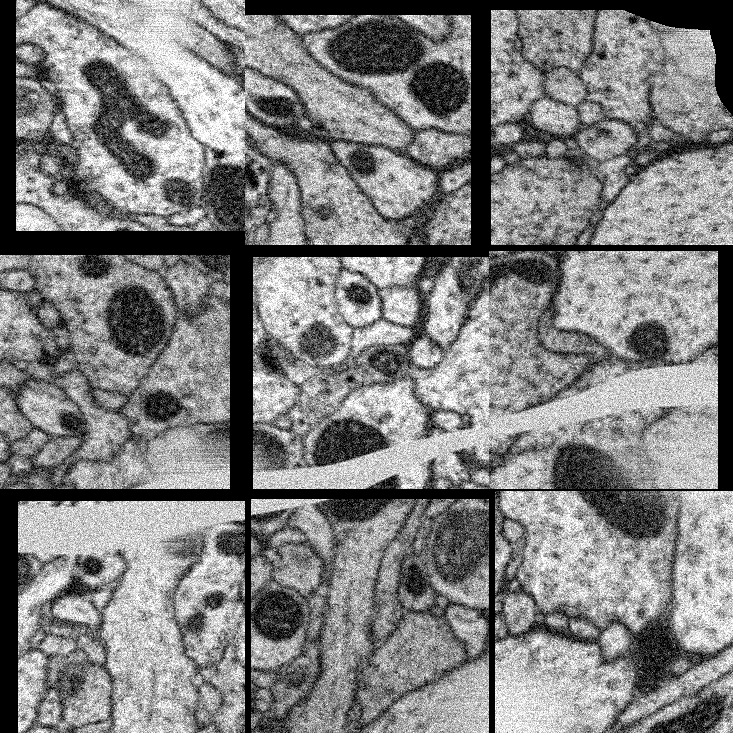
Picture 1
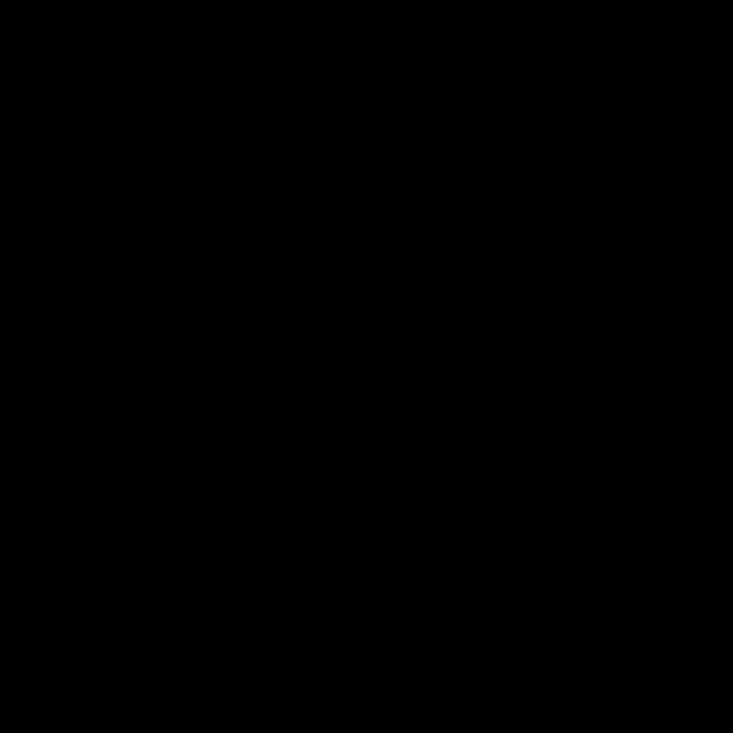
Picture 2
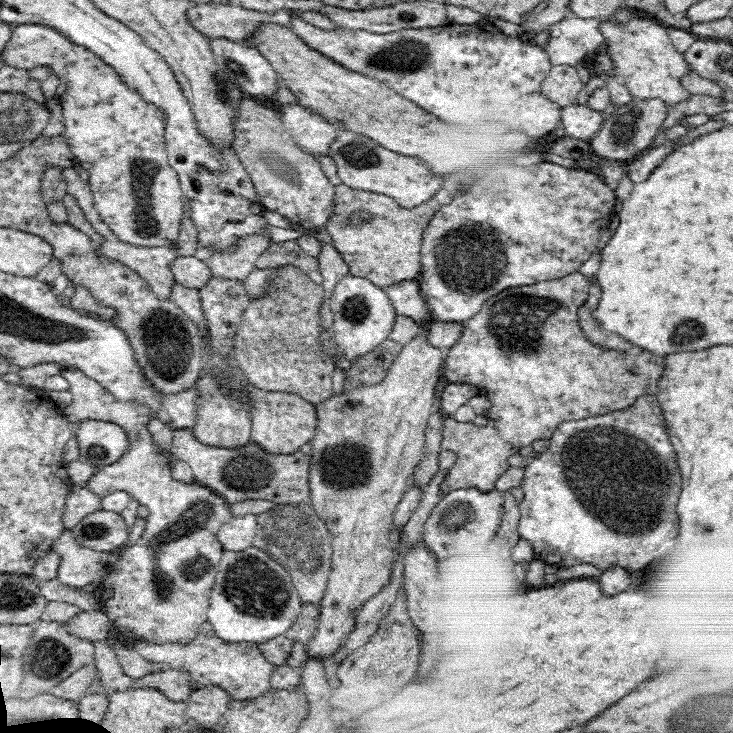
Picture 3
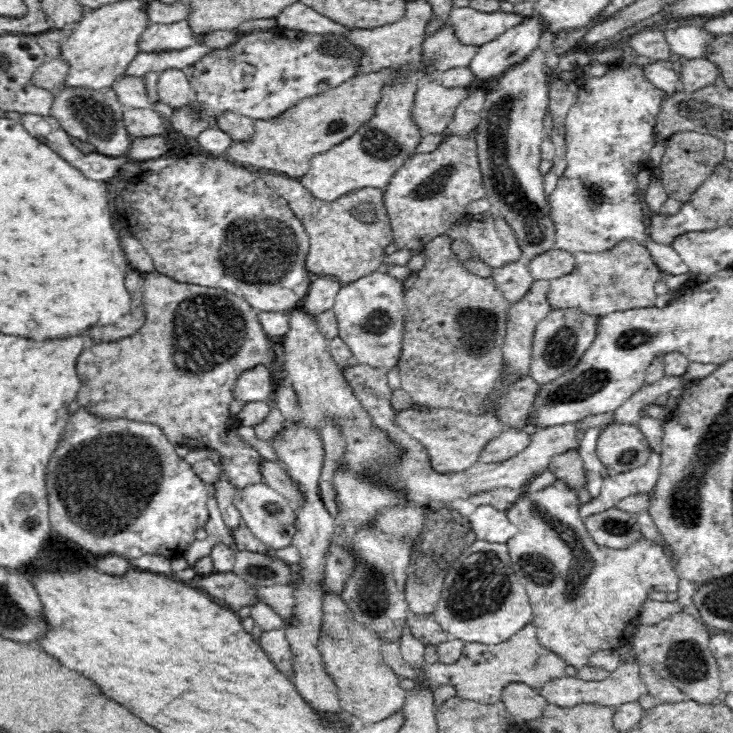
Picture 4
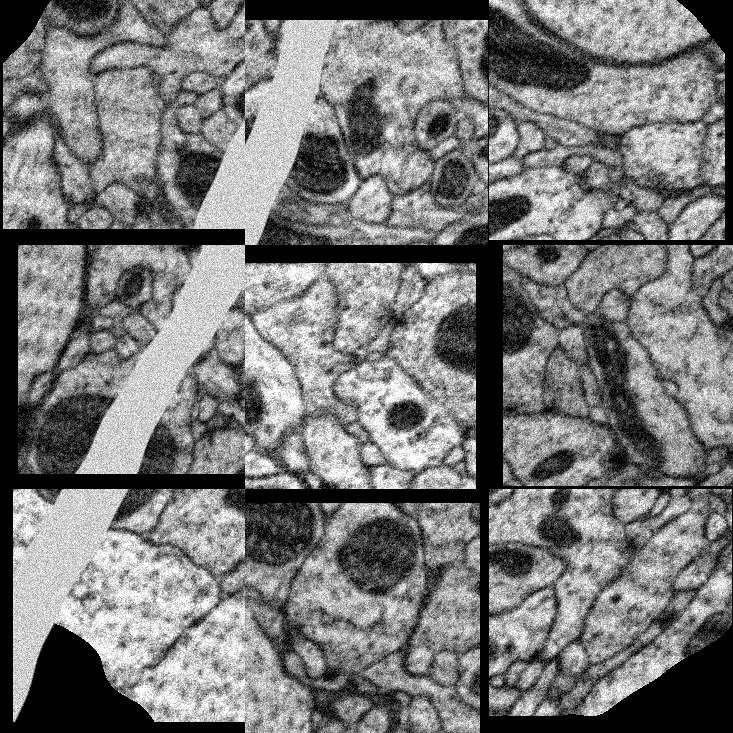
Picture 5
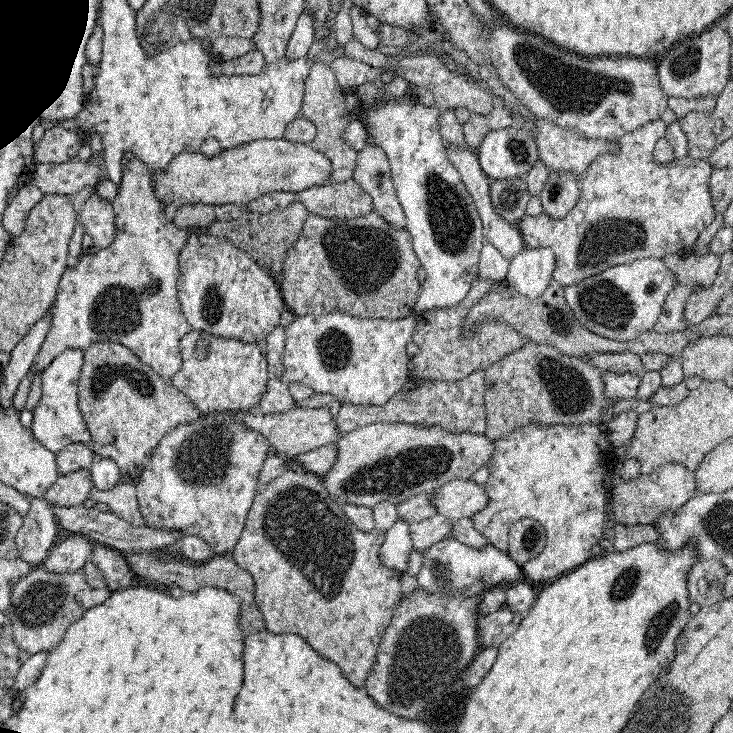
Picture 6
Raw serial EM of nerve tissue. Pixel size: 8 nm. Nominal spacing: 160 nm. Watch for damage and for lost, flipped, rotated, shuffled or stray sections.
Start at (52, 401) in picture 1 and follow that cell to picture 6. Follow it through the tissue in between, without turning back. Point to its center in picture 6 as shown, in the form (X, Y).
(507, 154)

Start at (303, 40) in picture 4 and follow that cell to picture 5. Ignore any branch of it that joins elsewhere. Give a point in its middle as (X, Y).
(496, 642)

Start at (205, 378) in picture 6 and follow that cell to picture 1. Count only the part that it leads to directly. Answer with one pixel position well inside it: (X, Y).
(346, 236)

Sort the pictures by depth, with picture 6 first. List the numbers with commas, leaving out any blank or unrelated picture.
6, 5, 4, 3, 1

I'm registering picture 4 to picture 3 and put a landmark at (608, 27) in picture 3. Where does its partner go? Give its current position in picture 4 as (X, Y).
(124, 27)

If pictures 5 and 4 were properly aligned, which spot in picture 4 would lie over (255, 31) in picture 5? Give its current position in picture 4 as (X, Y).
(544, 676)

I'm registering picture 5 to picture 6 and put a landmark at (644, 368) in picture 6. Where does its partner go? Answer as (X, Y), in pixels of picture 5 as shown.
(198, 107)

